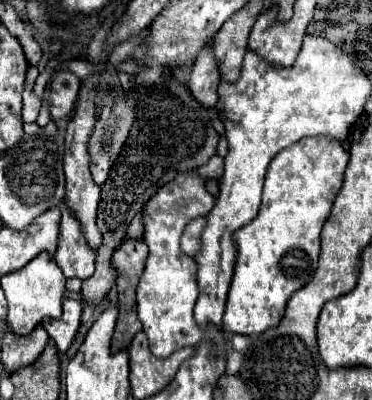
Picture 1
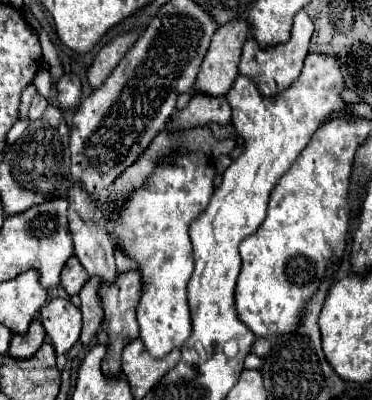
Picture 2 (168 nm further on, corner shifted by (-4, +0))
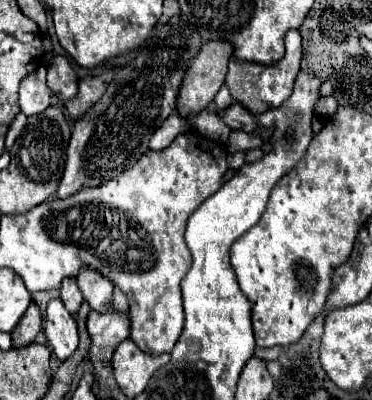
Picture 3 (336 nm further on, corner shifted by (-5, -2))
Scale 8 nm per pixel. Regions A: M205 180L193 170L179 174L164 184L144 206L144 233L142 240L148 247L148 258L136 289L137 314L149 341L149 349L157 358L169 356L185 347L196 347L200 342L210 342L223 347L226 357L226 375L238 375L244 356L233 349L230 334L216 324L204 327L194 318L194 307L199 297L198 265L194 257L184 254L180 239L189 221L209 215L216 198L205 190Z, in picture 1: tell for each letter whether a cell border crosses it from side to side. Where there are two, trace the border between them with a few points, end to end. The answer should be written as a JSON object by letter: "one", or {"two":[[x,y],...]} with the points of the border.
{"A":"one"}

